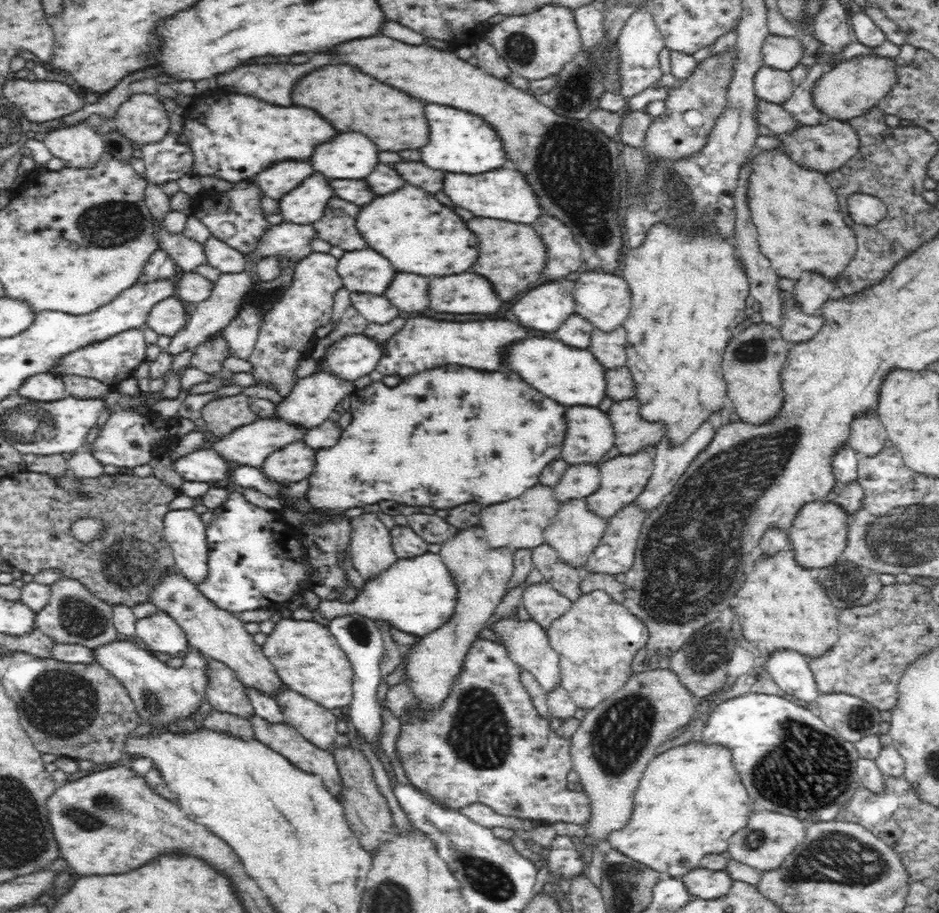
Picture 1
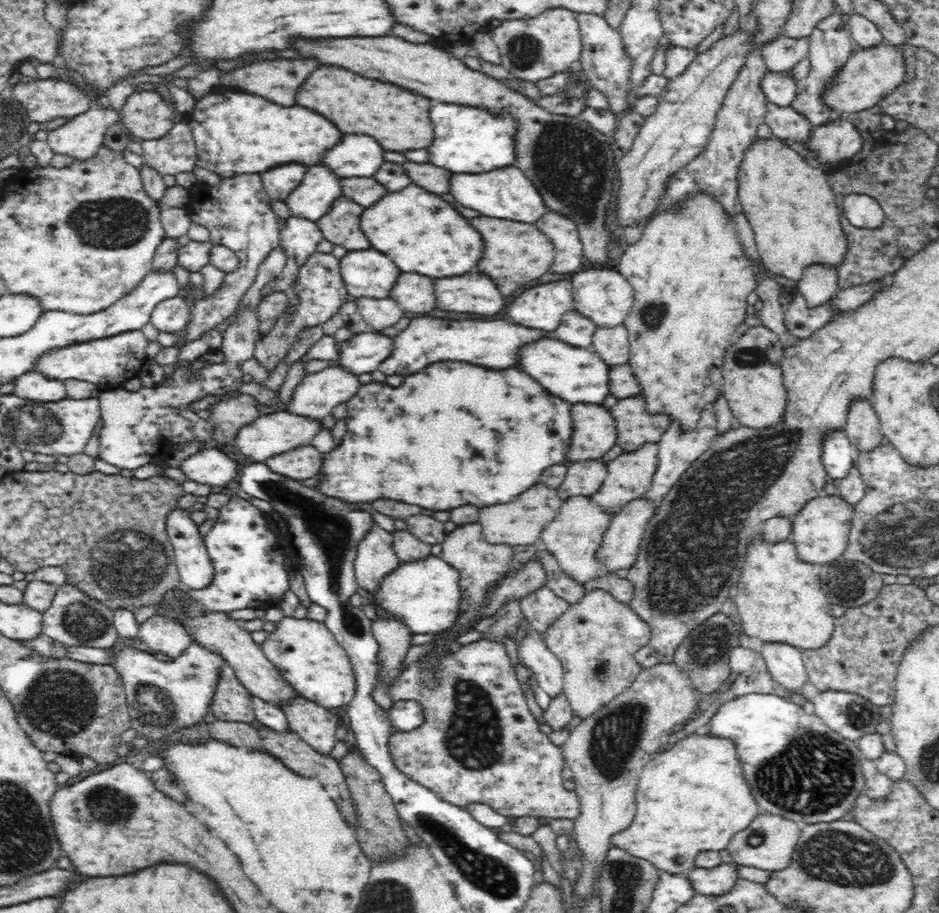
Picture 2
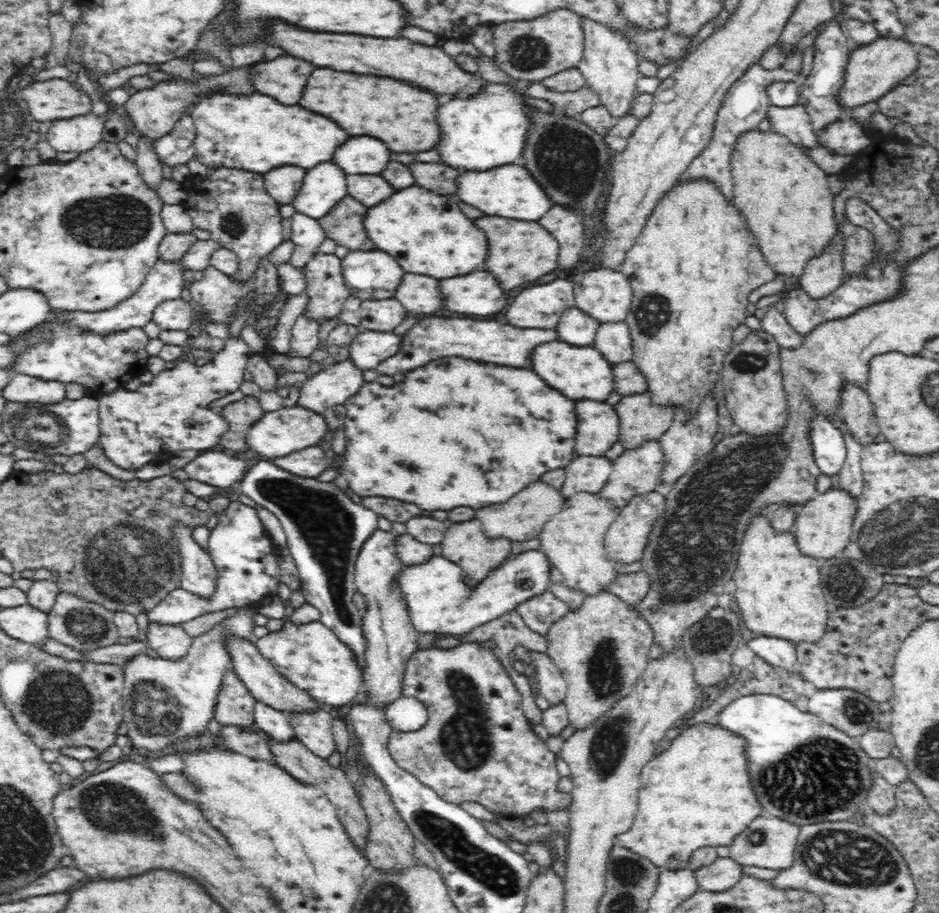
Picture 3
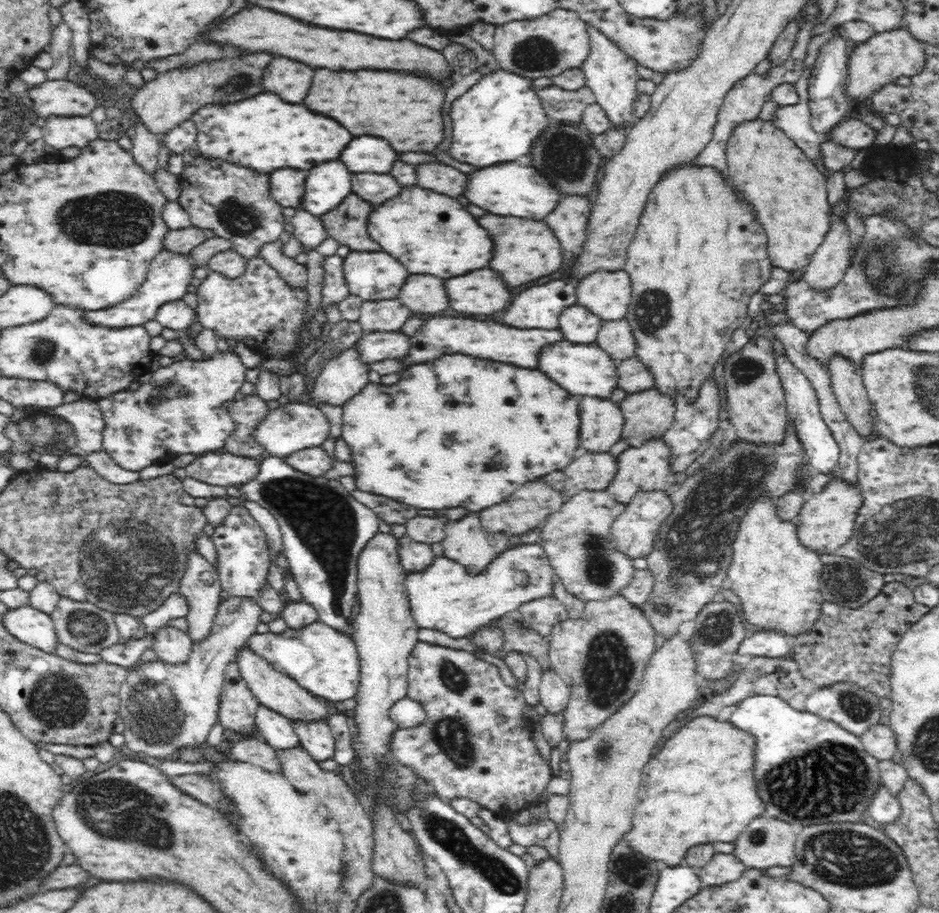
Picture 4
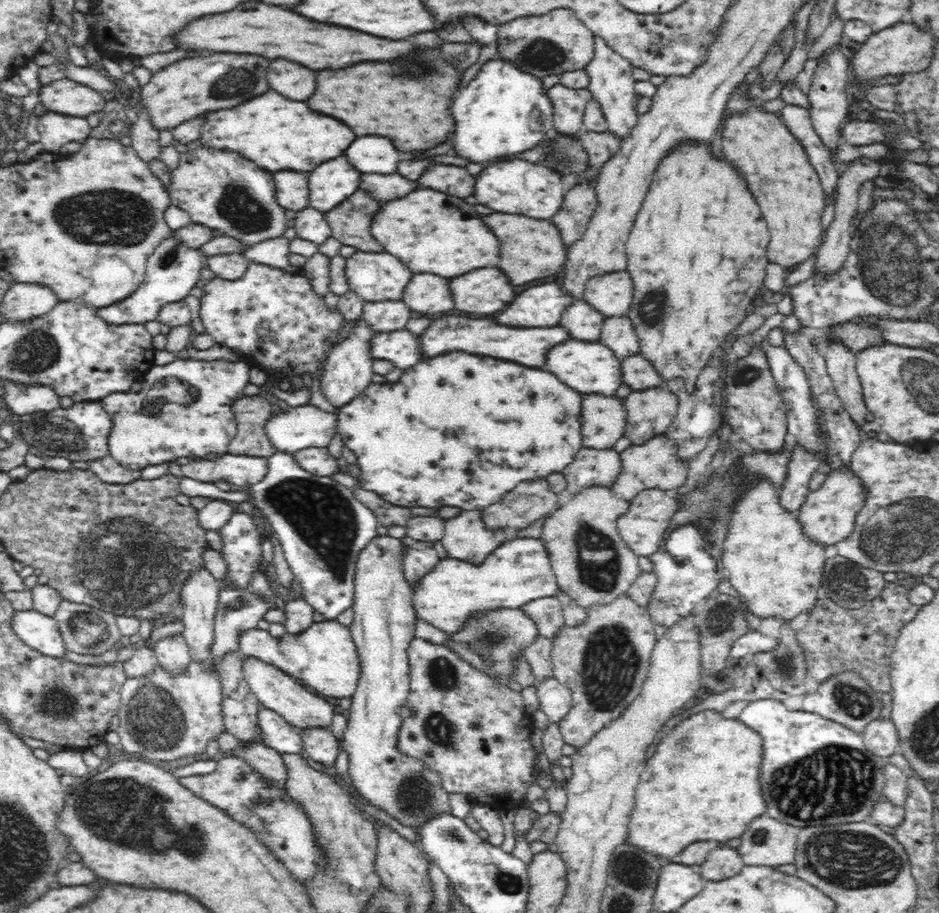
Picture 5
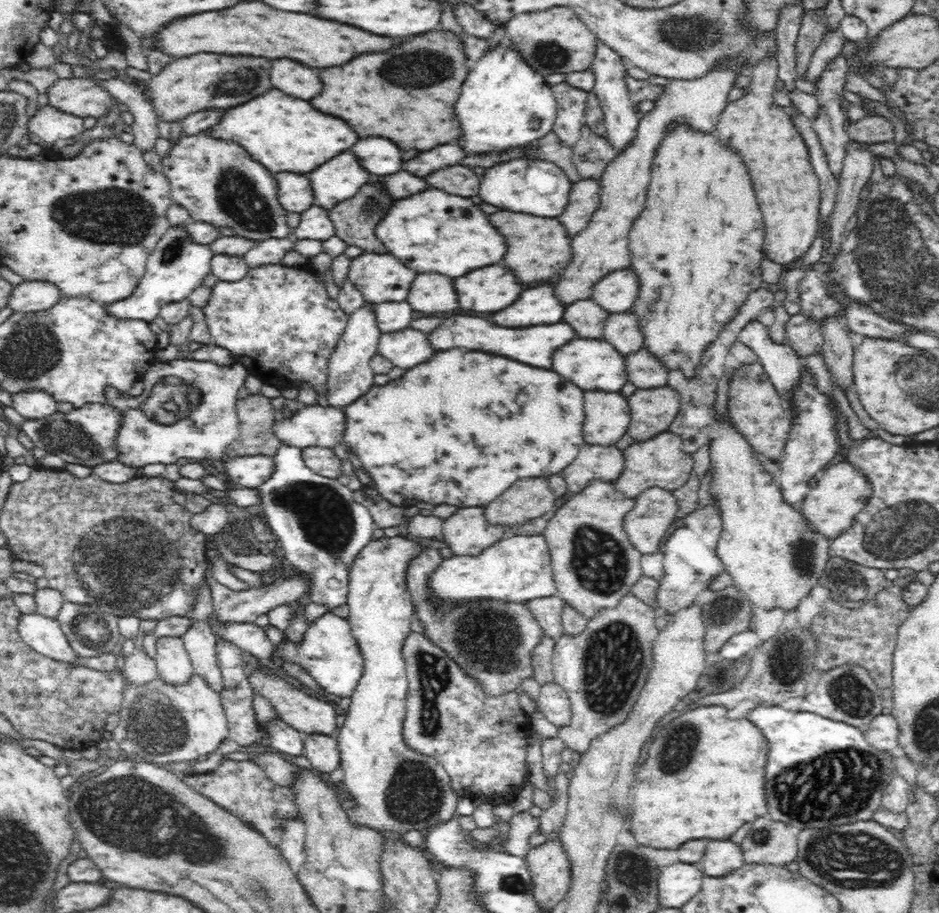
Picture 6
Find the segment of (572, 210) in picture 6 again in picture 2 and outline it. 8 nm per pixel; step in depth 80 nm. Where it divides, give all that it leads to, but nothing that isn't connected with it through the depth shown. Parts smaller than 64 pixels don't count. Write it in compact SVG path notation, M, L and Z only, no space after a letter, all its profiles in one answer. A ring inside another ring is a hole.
M546 214L536 222L536 228L548 236L554 246L552 274L574 274L582 266L582 244L578 240L576 226L556 214Z

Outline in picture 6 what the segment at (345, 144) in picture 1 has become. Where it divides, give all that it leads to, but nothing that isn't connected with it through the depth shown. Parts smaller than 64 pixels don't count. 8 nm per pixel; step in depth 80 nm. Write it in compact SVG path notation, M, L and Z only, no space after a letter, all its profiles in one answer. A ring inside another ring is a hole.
M366 138L354 144L360 164L374 174L394 174L402 170L402 152L386 138Z

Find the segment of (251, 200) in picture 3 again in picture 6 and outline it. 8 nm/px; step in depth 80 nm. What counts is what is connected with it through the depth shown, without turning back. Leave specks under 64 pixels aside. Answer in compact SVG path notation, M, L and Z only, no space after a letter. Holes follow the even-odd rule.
M207 131L196 135L181 134L178 141L170 141L167 154L161 156L159 169L169 180L172 203L184 206L191 217L198 222L209 222L219 228L232 228L239 237L261 241L267 238L286 238L292 229L288 227L287 210L280 204L277 197L277 180L258 162L246 154L240 146L234 146L234 142L212 137Z

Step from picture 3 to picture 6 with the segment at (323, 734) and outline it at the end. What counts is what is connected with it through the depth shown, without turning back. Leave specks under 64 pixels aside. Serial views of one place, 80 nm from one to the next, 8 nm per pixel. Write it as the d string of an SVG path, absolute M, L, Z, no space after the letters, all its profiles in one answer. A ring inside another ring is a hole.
M306 735L303 755L310 761L315 772L326 774L326 776L341 765L337 737L333 735Z

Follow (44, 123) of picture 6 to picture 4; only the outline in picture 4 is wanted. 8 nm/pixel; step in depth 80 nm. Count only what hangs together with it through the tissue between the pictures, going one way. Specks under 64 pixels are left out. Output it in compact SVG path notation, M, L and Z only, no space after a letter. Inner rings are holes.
M86 115L46 118L41 129L45 144L56 150L64 150L68 146L84 149L90 142L99 139L98 126L90 115Z

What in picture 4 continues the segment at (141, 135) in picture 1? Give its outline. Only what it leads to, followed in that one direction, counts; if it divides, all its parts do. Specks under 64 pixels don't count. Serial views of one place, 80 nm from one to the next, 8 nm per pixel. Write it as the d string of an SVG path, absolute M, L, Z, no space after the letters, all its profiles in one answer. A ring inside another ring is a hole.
M258 52L254 56L246 56L240 60L212 60L212 62L198 62L194 66L182 66L167 72L157 74L156 78L138 88L135 94L132 94L132 108L134 110L133 117L139 119L138 124L144 125L146 131L150 134L163 136L171 134L173 128L181 122L190 119L190 114L197 111L206 103L228 103L242 100L242 98L250 98L254 94L260 92L260 76L264 72L264 68L272 62L272 54L268 52Z

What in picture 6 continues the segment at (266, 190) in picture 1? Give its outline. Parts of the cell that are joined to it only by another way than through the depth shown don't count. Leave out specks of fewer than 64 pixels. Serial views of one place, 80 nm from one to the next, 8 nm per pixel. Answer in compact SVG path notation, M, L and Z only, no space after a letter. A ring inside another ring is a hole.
M276 174L278 182L277 197L280 204L287 212L298 212L301 214L314 204L313 189L310 188L310 180L302 174Z

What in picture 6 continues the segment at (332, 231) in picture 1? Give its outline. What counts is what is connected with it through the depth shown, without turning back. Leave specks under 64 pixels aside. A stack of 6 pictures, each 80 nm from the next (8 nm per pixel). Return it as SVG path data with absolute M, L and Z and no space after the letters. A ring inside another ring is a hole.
M374 182L363 184L358 194L339 202L329 210L329 217L335 226L335 235L350 246L359 246L365 253L386 254L388 250L386 246L382 246L382 242L376 236L375 226L382 220L382 214L390 210L392 202L394 200L380 184L374 184Z

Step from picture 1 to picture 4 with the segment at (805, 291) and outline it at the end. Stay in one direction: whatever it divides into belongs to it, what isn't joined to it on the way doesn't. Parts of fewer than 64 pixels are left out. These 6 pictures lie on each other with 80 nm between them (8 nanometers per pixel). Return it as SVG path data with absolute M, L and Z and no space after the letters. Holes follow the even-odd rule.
M834 219L824 242L816 249L803 268L801 278L816 292L834 288L851 265L848 251L851 247L847 226Z

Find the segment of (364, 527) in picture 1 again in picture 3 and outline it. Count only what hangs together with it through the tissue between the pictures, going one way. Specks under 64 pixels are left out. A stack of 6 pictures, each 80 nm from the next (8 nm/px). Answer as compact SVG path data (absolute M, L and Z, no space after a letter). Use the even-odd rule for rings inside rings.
M380 529L374 530L362 543L355 560L355 583L367 604L363 621L365 624L362 627L368 639L368 652L366 652L368 668L362 673L363 683L370 702L382 709L401 697L399 686L402 682L403 670L408 659L418 648L422 635L414 630L405 610L405 604L401 600L401 594L391 584L402 567L402 561L396 556L394 534Z

